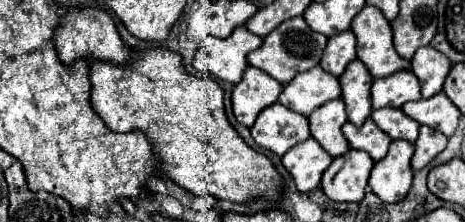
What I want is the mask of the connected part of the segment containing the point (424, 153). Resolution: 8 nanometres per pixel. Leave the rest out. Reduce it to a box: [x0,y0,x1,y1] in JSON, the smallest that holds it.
[411,126,447,172]

